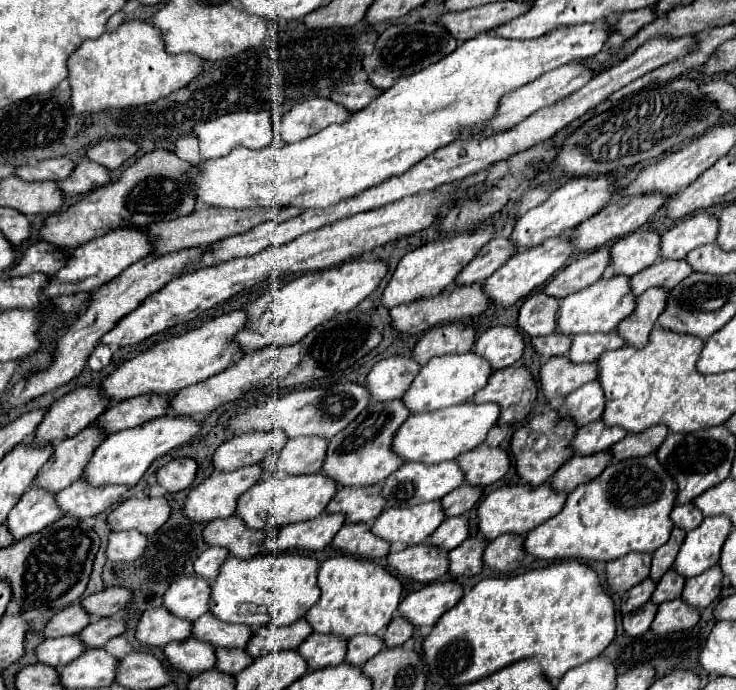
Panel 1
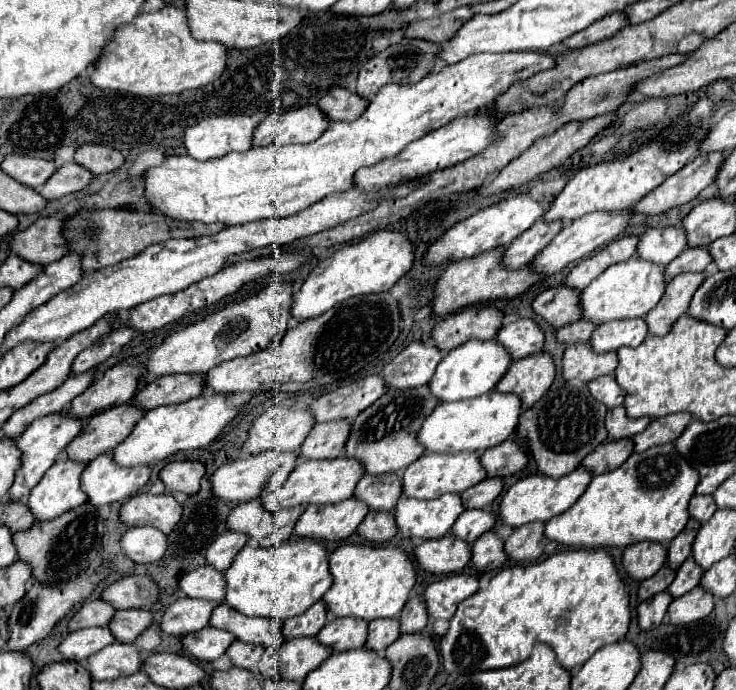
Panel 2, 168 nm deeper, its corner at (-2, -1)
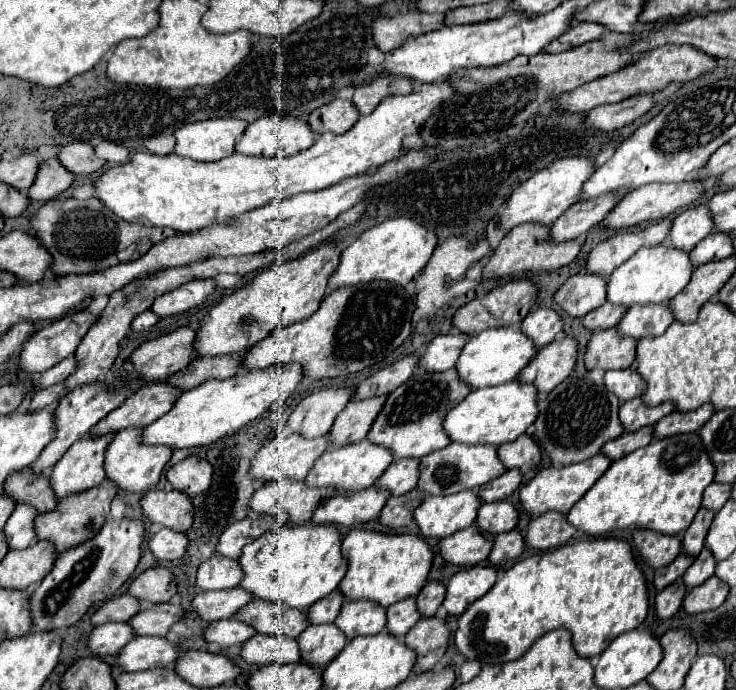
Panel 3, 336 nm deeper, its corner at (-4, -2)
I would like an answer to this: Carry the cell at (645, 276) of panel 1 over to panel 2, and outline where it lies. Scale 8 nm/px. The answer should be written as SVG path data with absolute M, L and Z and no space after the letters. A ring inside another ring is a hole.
M706 246L686 248L678 258L674 258L666 266L666 278L674 278L682 272L702 272L710 262L712 262L712 258L710 258L710 252L706 250Z

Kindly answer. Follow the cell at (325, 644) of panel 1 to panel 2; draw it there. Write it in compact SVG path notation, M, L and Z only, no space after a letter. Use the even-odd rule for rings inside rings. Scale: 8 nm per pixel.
M332 618L318 632L318 640L334 652L362 648L366 644L366 626L368 622L358 622L358 618Z

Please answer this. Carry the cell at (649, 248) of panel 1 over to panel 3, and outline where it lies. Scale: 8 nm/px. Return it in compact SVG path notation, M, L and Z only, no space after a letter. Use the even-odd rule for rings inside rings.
M700 205L694 209L686 209L670 223L668 239L670 245L678 251L692 251L696 243L710 233L712 233L712 219L708 207Z

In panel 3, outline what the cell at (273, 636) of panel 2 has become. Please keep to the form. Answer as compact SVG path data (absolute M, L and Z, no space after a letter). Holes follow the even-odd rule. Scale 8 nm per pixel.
M250 601L234 619L250 625L260 635L286 635L296 639L306 627L304 611L288 611L288 607L272 607L272 603Z

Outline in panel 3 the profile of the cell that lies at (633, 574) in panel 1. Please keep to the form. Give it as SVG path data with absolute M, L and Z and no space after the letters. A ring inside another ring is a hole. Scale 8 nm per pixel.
M634 531L632 541L634 541L634 547L636 547L640 559L652 569L666 567L680 553L678 535L668 537L668 535L656 533L656 531Z

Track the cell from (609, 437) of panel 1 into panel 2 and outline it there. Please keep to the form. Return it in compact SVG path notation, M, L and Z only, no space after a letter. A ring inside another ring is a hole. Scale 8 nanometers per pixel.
M618 406L614 410L608 410L606 416L606 430L608 440L620 440L620 438L632 438L640 434L652 418L626 418L624 406Z

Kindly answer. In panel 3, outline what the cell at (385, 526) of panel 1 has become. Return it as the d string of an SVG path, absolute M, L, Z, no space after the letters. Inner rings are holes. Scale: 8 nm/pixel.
M462 491L460 495L434 497L426 495L420 507L414 511L414 521L424 537L448 537L460 529L466 529L476 521L480 507L476 491Z

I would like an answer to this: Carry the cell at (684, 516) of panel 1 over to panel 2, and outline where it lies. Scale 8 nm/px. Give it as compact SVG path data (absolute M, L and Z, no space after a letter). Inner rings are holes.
M712 494L710 496L692 496L690 500L690 516L696 518L698 522L708 522L708 518L716 512L716 506L714 506L714 498Z

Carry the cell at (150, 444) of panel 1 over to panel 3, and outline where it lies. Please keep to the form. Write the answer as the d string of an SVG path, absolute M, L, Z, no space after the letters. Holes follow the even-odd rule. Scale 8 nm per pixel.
M272 365L254 373L234 375L232 379L214 379L192 391L182 393L174 407L142 429L144 445L166 445L170 449L210 445L226 435L232 435L248 421L256 419L264 411L280 408L302 381L300 365Z

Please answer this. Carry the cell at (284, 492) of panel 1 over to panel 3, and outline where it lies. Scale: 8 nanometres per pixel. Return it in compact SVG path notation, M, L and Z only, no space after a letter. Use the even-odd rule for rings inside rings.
M364 439L354 445L328 449L324 455L320 455L316 459L316 463L308 471L308 477L304 479L304 483L308 487L332 487L332 489L342 489L342 491L362 491L362 489L372 487L372 483L384 473L384 469L390 465L390 461L392 461L392 455L388 455L388 451L368 443Z

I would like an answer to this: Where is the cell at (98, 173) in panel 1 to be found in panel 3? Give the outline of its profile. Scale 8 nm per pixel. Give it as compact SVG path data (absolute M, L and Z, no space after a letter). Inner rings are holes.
M48 159L40 163L40 175L36 177L36 183L28 189L28 195L32 201L50 201L64 193L74 183L74 175L58 161Z

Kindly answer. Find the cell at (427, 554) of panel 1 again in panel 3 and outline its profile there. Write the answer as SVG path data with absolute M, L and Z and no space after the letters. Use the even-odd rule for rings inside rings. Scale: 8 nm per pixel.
M470 525L440 541L440 557L450 565L472 567L484 563L492 549L492 539L476 525Z

